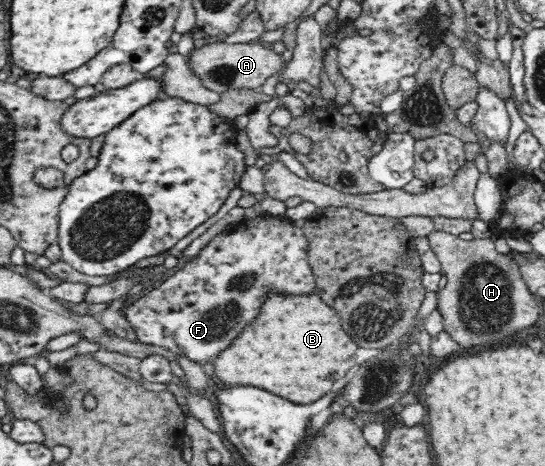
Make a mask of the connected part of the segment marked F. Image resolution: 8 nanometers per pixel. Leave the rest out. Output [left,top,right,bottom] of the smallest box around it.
[125,213,316,364]

